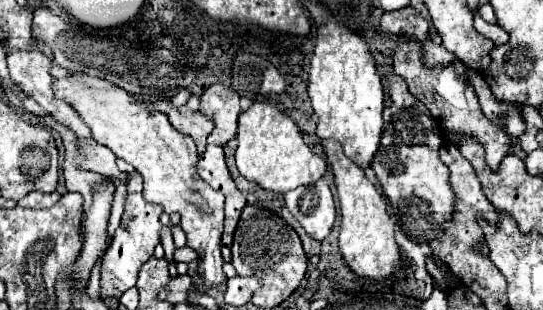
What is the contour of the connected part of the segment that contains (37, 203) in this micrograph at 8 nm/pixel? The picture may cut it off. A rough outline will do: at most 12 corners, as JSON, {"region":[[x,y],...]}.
{"region":[[33,190],[17,204],[25,208],[49,208],[61,196]]}

